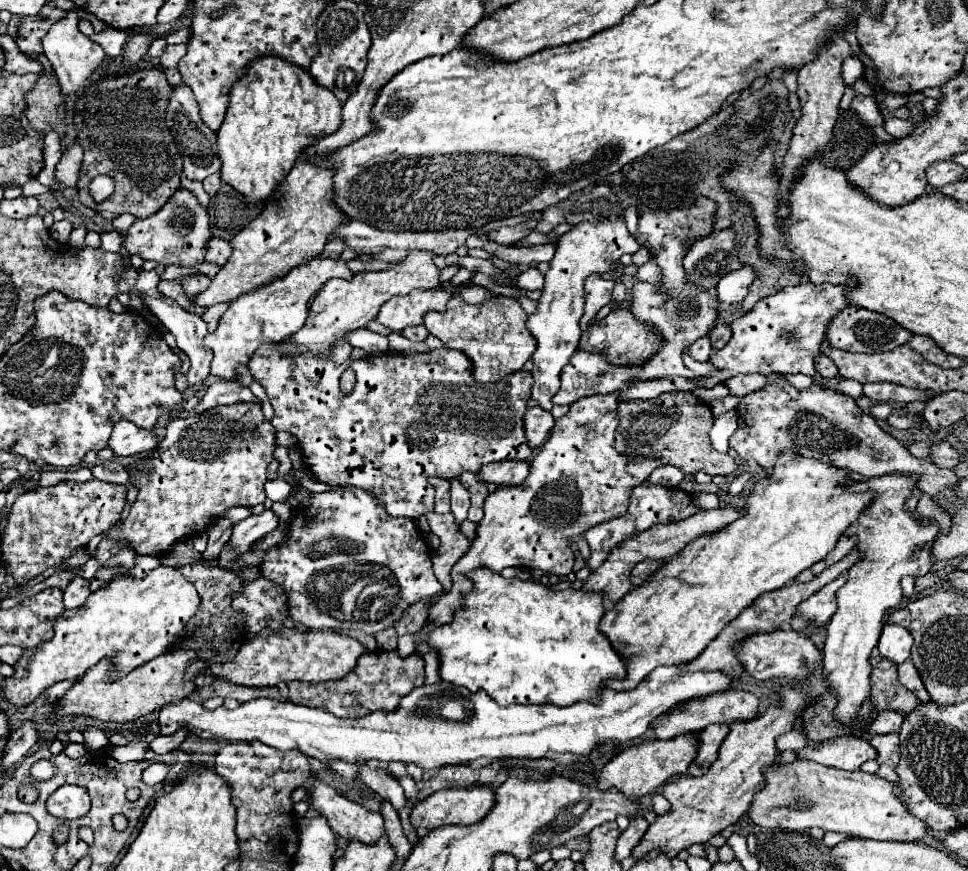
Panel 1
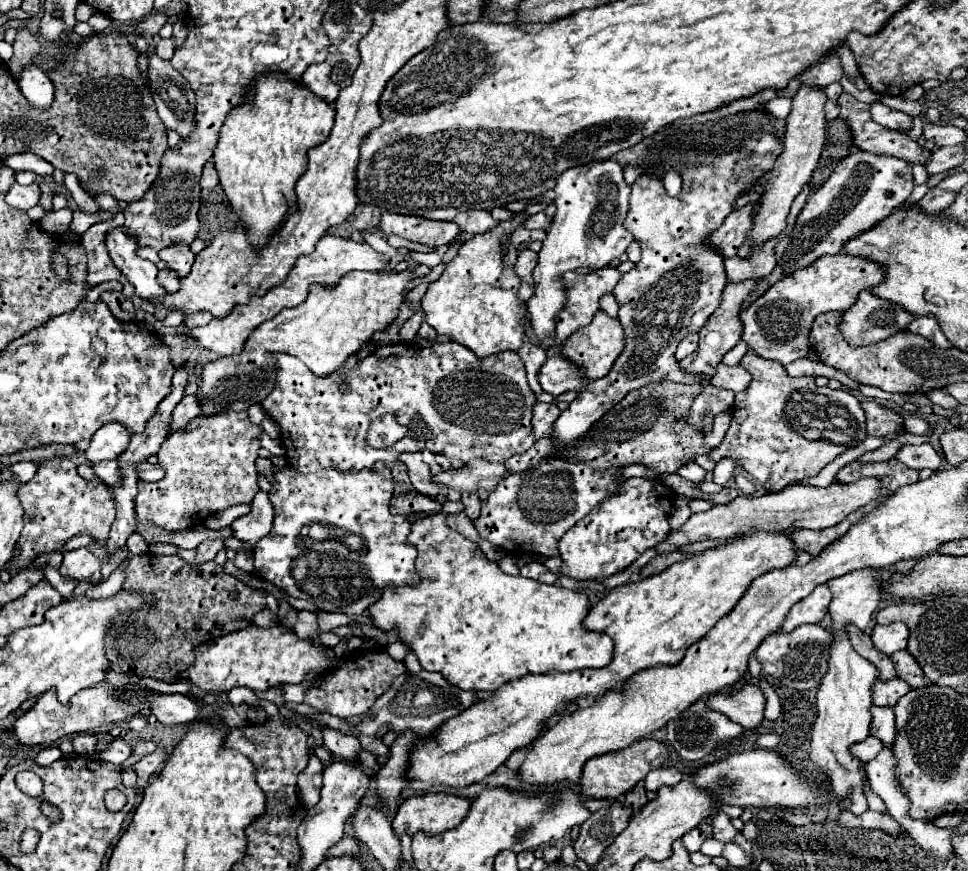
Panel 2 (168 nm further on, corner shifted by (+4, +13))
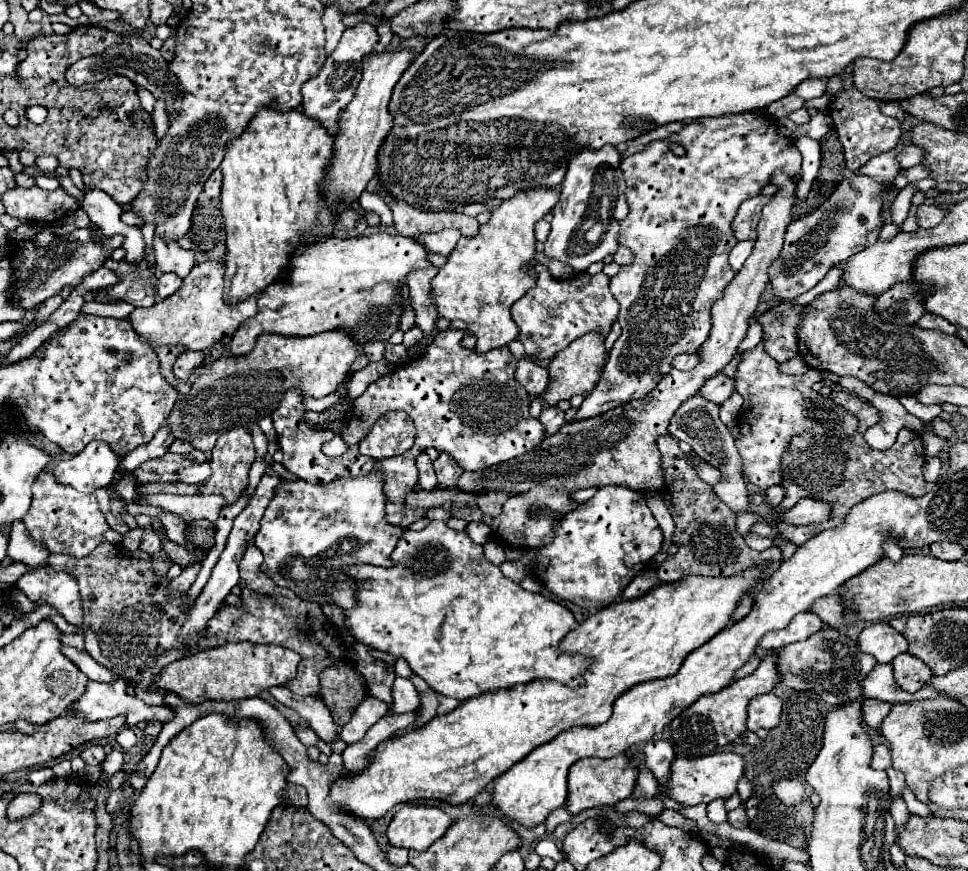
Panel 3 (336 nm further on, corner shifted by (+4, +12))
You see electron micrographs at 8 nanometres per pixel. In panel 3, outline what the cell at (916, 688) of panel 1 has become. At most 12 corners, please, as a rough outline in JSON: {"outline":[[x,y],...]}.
{"outline":[[908,652],[892,662],[894,680],[908,692],[932,678],[930,668]]}

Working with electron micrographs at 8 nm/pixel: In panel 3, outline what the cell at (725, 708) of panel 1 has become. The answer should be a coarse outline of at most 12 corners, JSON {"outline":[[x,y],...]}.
{"outline":[[776,694],[754,696],[748,704],[748,730],[774,728],[782,702]]}

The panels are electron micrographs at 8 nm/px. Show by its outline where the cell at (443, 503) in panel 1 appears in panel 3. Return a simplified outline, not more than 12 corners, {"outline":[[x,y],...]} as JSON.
{"outline":[[416,458],[418,486],[432,490],[438,484],[430,458]]}

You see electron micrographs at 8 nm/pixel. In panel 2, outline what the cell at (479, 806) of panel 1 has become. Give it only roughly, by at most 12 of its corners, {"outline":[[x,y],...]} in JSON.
{"outline":[[446,793],[408,797],[392,829],[438,835],[460,825],[470,801]]}

